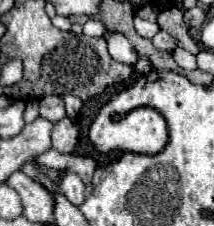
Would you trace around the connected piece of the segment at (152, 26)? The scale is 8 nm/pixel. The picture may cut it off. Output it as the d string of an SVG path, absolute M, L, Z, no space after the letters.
M135 16L135 30L145 38L153 38L159 32L159 26L157 26L157 22L149 22L149 20Z

